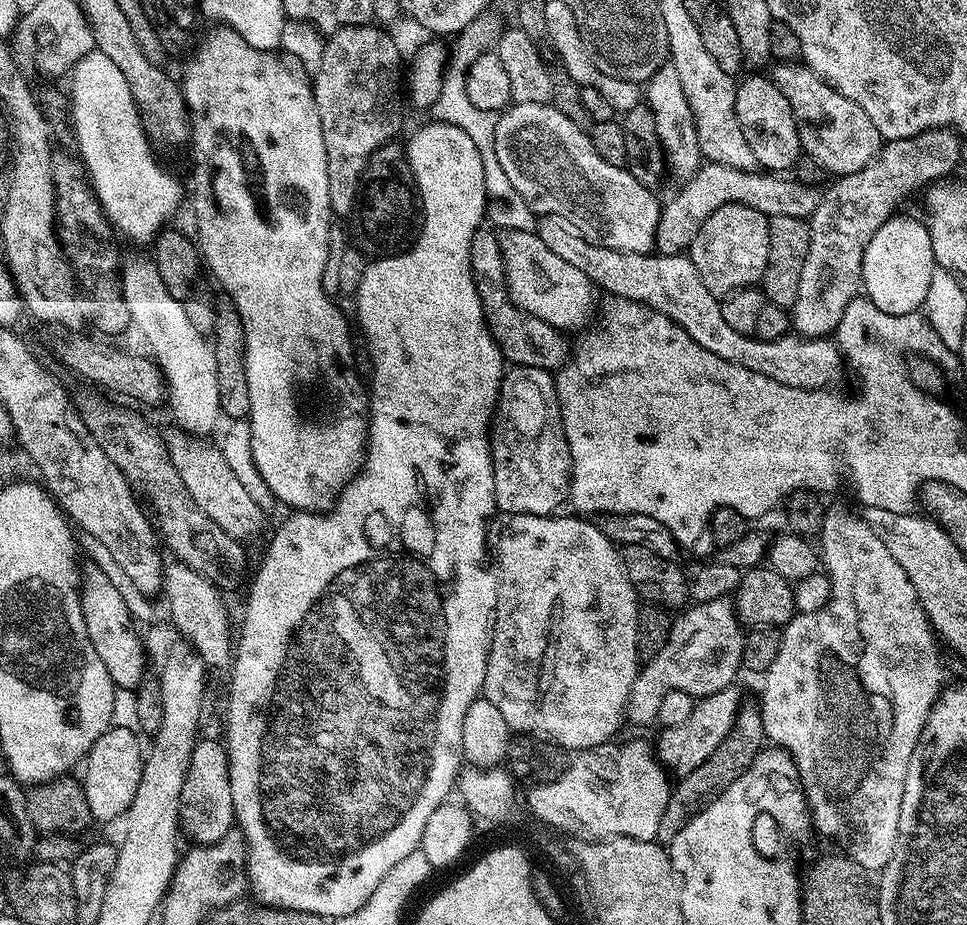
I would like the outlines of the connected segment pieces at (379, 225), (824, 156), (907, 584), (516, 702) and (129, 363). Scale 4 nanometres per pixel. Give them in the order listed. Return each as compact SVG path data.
M396 142L382 145L362 170L356 201L350 217L355 243L365 253L379 258L399 254L412 247L420 235L422 209L416 190L416 179L410 170L408 153Z
M780 62L775 67L770 78L778 90L786 94L786 102L790 102L803 155L821 164L825 173L836 178L854 174L876 159L882 147L882 137L878 130L874 130L874 122L866 118L866 110L862 110L862 106L838 94L838 90L834 90L822 77L815 76L803 62Z
M825 511L818 537L818 560L828 577L828 602L817 612L801 612L793 616L790 623L783 625L778 658L770 662L767 672L762 676L764 689L760 692L758 707L765 737L775 747L783 748L791 754L792 761L796 763L798 783L808 802L811 827L817 828L826 839L833 840L840 847L837 849L858 862L858 866L862 866L865 872L879 874L894 854L894 842L898 842L898 814L902 814L902 790L906 790L906 770L910 766L910 754L914 754L914 746L918 746L918 738L926 726L926 718L942 691L944 672L940 669L940 656L936 653L937 639L910 578L906 578L906 570L902 570L902 566L894 562L890 550L882 546L882 538L878 538L872 527L865 523L863 515Z
M522 514L509 515L508 525L500 532L500 541L494 544L494 564L498 569L496 589L496 614L492 621L492 646L488 650L488 665L482 696L498 708L503 718L506 718L511 731L516 734L534 736L538 740L548 740L557 744L569 753L584 752L587 748L602 746L613 739L612 736L626 720L628 695L630 686L634 686L634 678L642 667L640 651L636 649L636 631L638 630L638 597L632 589L632 583L626 578L624 565L620 563L620 552L617 545L605 534L603 527L591 524L591 519L579 515L535 516Z
M71 331L67 336L68 344L60 344L56 348L59 360L72 371L82 377L126 398L136 400L148 406L158 406L167 403L168 386L165 376L155 360L147 355L138 356L126 352L112 342L84 335L86 333Z

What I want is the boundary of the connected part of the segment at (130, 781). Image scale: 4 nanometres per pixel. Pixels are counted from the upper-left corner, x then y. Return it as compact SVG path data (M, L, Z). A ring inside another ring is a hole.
M113 725L92 744L84 762L86 774L82 776L82 783L95 821L123 817L133 801L144 765L144 748L141 748L138 738L139 735L128 728Z

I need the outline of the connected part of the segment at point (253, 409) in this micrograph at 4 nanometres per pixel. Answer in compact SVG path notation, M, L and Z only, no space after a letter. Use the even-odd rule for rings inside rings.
M212 26L212 29L204 36L204 41L195 45L194 51L187 57L188 65L184 68L184 80L182 79L182 91L184 94L184 103L188 105L189 113L192 117L190 120L190 149L192 148L192 212L196 215L196 232L194 231L195 239L198 241L200 255L203 263L212 271L212 276L221 284L222 292L229 295L233 299L234 306L237 307L237 312L241 316L242 326L245 328L245 350L244 350L244 365L246 366L246 386L250 386L250 410L246 419L249 422L250 430L252 431L251 445L253 446L254 464L257 467L258 474L265 480L266 486L272 491L273 497L277 501L284 503L286 507L292 508L296 512L331 512L340 498L340 493L344 491L344 487L352 481L355 476L360 475L360 470L364 466L364 454L368 446L368 417L370 415L370 392L360 381L360 376L356 373L356 368L352 365L352 332L348 329L349 317L339 308L337 301L330 298L329 293L325 292L322 286L322 274L326 270L326 262L328 261L328 239L334 227L334 213L330 206L330 186L328 185L328 167L326 166L326 142L322 138L322 122L318 122L318 106L314 98L314 90L312 89L313 77L310 75L309 69L304 67L304 64L293 56L285 58L283 55L277 54L275 51L263 52L254 46L250 46L250 42L246 42L246 38L242 38L232 28L223 26Z

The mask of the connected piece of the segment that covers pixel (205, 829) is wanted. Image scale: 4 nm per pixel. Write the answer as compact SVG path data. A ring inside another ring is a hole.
M210 738L204 739L197 741L194 754L191 755L190 768L187 770L180 799L181 831L198 846L221 841L236 824L227 747L221 741L219 743Z

